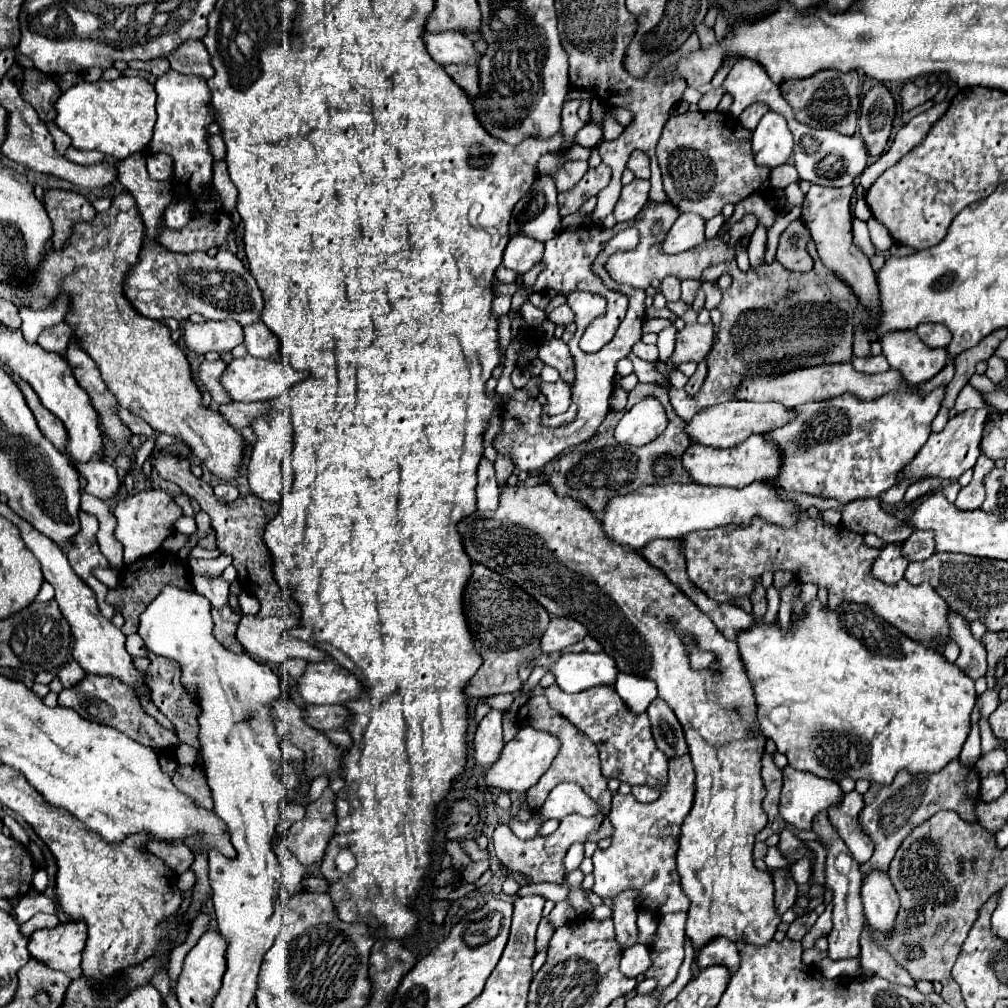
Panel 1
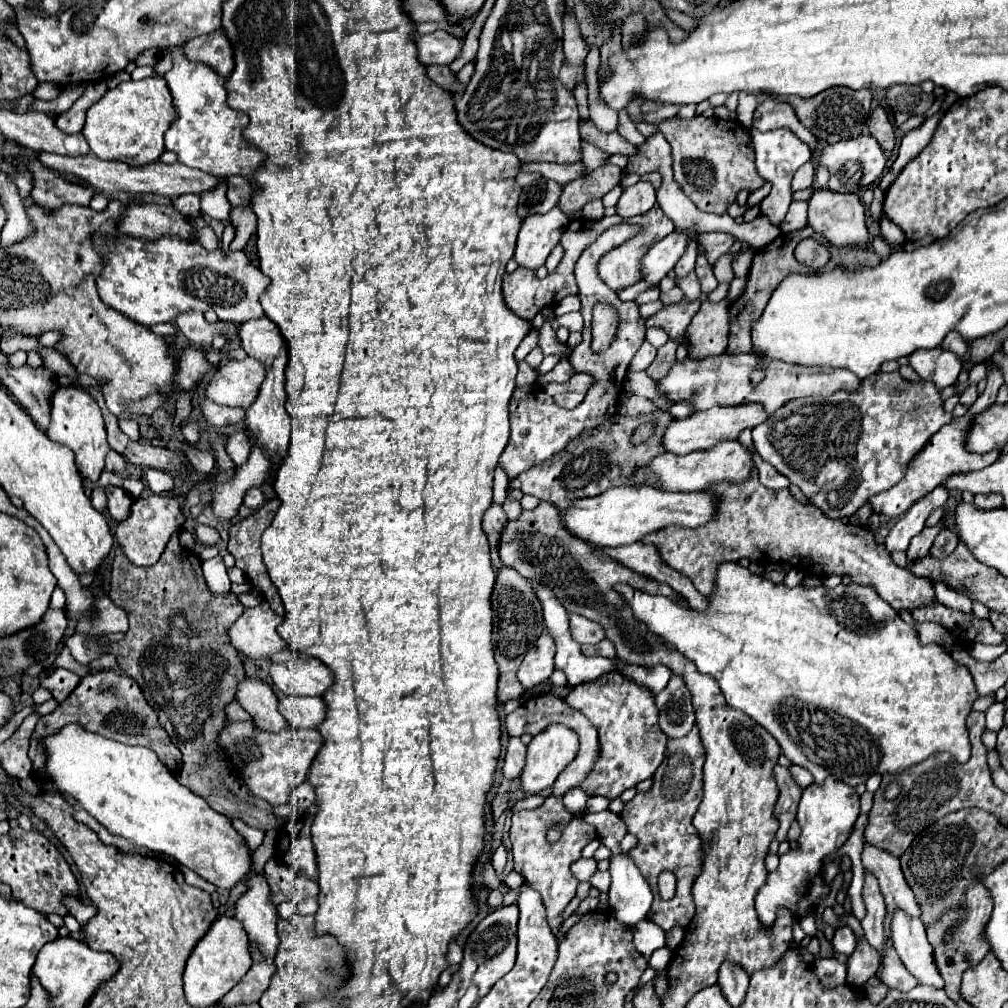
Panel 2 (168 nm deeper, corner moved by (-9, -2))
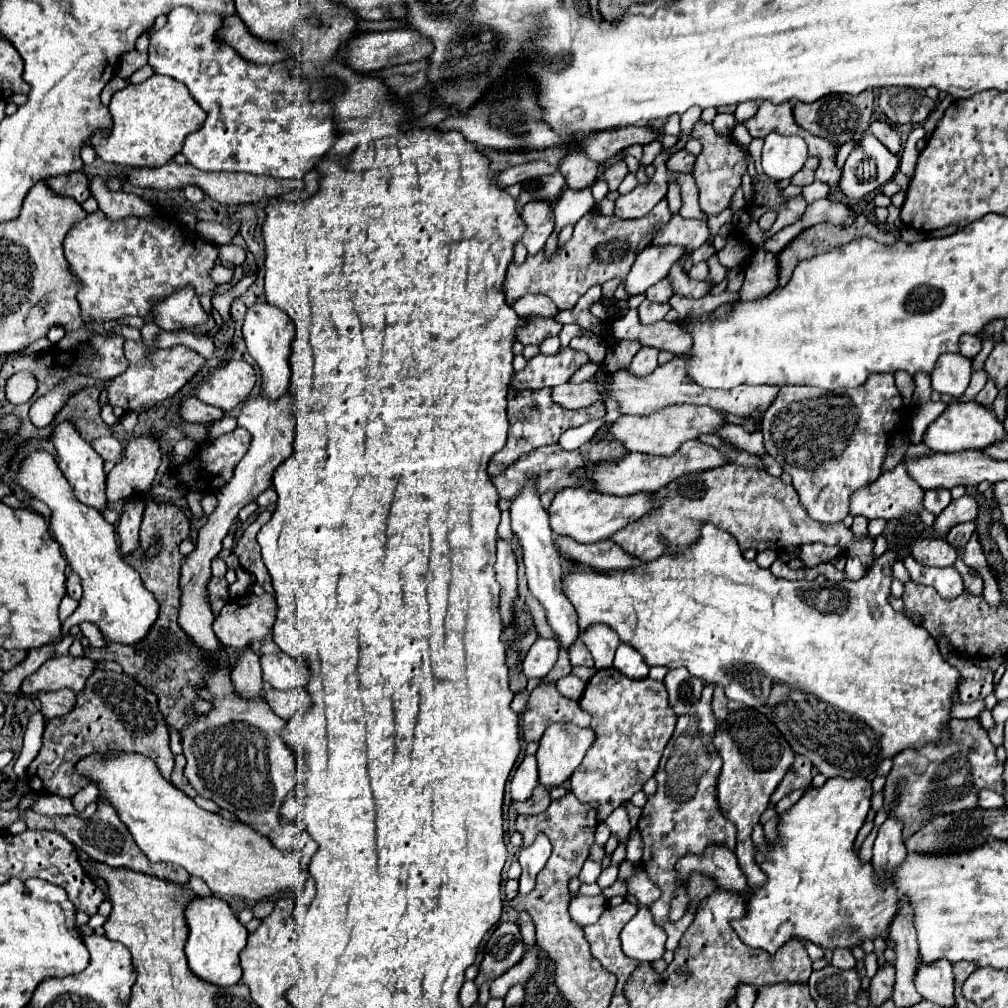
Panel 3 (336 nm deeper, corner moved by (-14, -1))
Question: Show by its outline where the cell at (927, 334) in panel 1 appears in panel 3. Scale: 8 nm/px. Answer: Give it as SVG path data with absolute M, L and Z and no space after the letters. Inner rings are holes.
M962 335L960 337L960 353L968 359L976 357L978 351L982 349L982 339L980 337L972 337L972 335Z

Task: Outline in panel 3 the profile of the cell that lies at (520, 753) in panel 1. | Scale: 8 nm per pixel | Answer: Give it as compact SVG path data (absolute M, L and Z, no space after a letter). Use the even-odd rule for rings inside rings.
M564 723L550 725L544 731L540 747L536 751L538 783L544 785L546 789L552 789L568 781L592 743L594 743L592 729L582 729Z

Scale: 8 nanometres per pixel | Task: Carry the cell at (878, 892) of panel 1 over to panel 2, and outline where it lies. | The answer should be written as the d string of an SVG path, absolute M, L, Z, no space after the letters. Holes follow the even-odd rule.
M897 910L891 922L893 930L893 946L903 960L905 968L919 980L923 986L943 988L943 980L939 970L935 968L933 948L927 942L925 926L919 918L909 918L905 912Z

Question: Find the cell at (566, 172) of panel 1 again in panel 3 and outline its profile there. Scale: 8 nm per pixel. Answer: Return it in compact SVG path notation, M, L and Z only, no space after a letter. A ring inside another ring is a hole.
M526 161L526 163L514 165L514 167L508 167L506 171L502 171L498 177L498 185L508 187L518 181L526 181L526 179L532 179L538 175L552 175L556 171L558 171L558 167L554 167L546 161Z

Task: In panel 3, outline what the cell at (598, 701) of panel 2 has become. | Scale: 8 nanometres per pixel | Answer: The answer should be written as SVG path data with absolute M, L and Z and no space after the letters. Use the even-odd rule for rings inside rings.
M600 669L594 673L594 677L588 681L586 691L580 699L580 707L592 715L592 731L596 733L594 745L588 749L584 761L576 767L576 771L570 777L570 791L576 795L582 803L596 803L598 805L598 819L604 823L604 819L624 801L628 801L636 791L642 789L642 785L654 775L662 751L674 731L676 715L672 707L668 705L668 695L664 691L662 681L654 681L650 677L646 679L630 679L622 675L618 669Z

